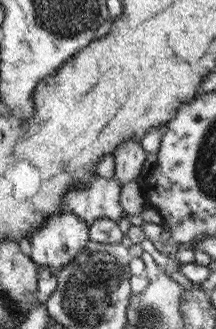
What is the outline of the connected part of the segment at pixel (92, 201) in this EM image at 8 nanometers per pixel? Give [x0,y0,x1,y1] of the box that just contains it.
[64,172,124,226]

